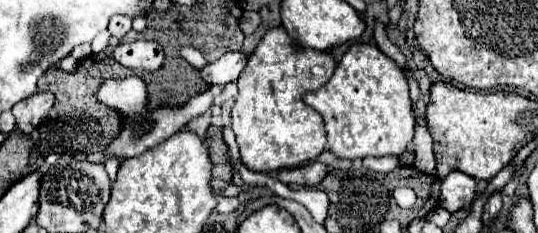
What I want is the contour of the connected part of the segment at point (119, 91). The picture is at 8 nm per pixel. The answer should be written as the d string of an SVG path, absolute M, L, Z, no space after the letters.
M127 76L121 80L103 80L101 86L97 88L95 96L101 104L113 108L119 116L121 116L121 130L117 134L117 138L105 148L105 158L133 158L139 156L141 152L145 152L147 148L153 148L157 144L161 144L163 140L167 140L169 136L173 136L175 132L183 130L185 124L201 114L205 114L211 105L215 102L216 95L221 94L224 86L213 86L207 92L201 92L197 96L193 96L185 106L181 108L171 108L171 106L161 106L161 108L153 108L149 110L147 104L147 84L143 78L139 76Z

